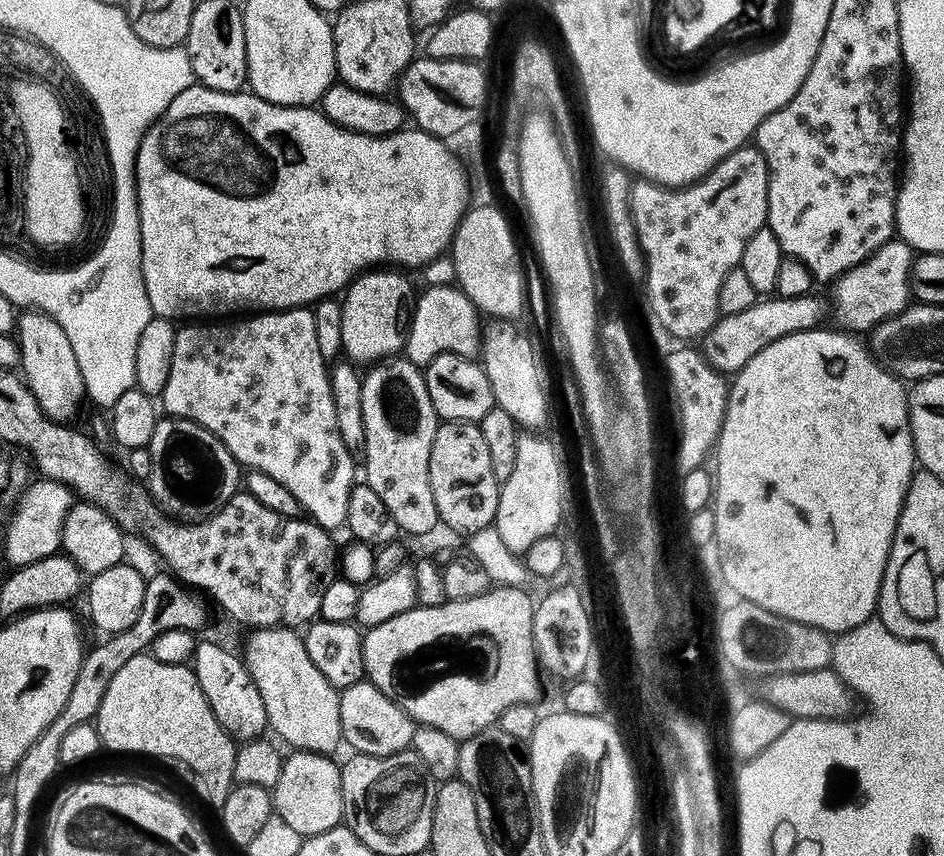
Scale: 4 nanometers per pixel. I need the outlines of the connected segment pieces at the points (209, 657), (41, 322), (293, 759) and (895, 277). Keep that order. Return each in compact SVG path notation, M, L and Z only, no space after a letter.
M201 639L192 651L190 667L198 678L198 686L202 686L202 694L206 694L206 702L210 702L210 710L214 710L214 718L218 718L222 730L226 730L233 740L255 740L269 731L262 694L258 694L250 670L237 653L235 656L230 649L212 640Z
M24 310L16 317L14 339L20 346L19 371L38 406L49 420L71 421L71 416L80 408L80 400L85 399L84 379L82 370L78 370L78 358L74 358L74 346L70 346L70 338L66 338L62 326L50 314Z
M293 751L291 754L284 756L282 774L278 774L278 782L270 789L275 815L280 816L283 822L286 822L295 833L303 838L313 836L314 834L322 834L331 828L341 827L344 819L340 764L337 761L332 761L332 759L331 755L322 752Z
M888 240L868 260L846 270L831 285L834 320L841 329L852 334L868 334L876 325L897 316L913 299L912 265L914 250L905 240Z

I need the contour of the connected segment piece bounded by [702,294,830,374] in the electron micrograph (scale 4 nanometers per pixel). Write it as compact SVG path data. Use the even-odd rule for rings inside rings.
M817 294L799 296L798 298L786 298L773 295L771 298L760 298L750 310L742 310L739 314L721 316L715 326L709 330L708 335L702 340L702 353L723 374L735 374L741 372L754 358L754 354L762 354L770 342L778 342L778 338L786 338L790 334L808 332L811 328L821 327L824 319L829 319L830 304Z

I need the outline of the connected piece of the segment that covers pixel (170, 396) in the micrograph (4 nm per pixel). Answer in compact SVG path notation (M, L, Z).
M311 307L264 310L259 314L249 315L247 318L232 318L227 322L188 322L177 327L174 358L170 362L170 378L166 378L166 386L162 393L162 408L163 411L164 408L168 411L165 413L169 417L177 420L189 420L210 430L210 434L218 437L226 446L226 450L230 450L230 454L245 469L270 474L270 478L274 478L274 482L282 482L282 486L286 486L286 490L290 490L290 494L294 494L301 509L315 523L329 530L345 527L346 510L350 506L350 490L358 480L358 464L357 461L356 464L352 461L355 460L354 454L350 450L346 450L346 442L342 442L342 434L338 432L338 414L334 414L330 368L322 358L322 350L318 350L318 334L314 330L314 314Z

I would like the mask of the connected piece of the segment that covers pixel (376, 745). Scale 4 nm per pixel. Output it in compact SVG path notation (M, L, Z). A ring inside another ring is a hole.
M366 678L340 692L340 717L343 743L349 744L353 753L371 756L389 756L405 751L411 745L417 727L393 700L386 698L386 694Z

